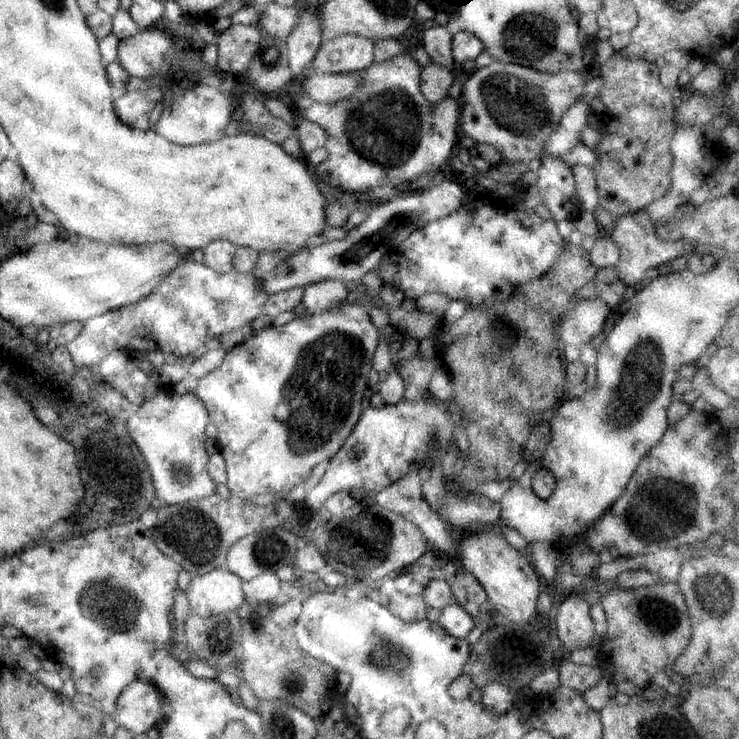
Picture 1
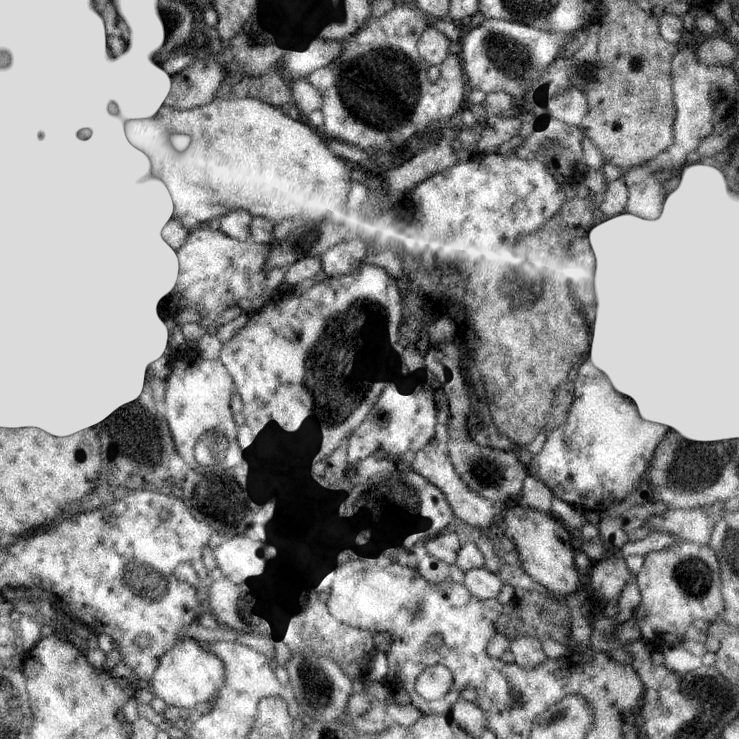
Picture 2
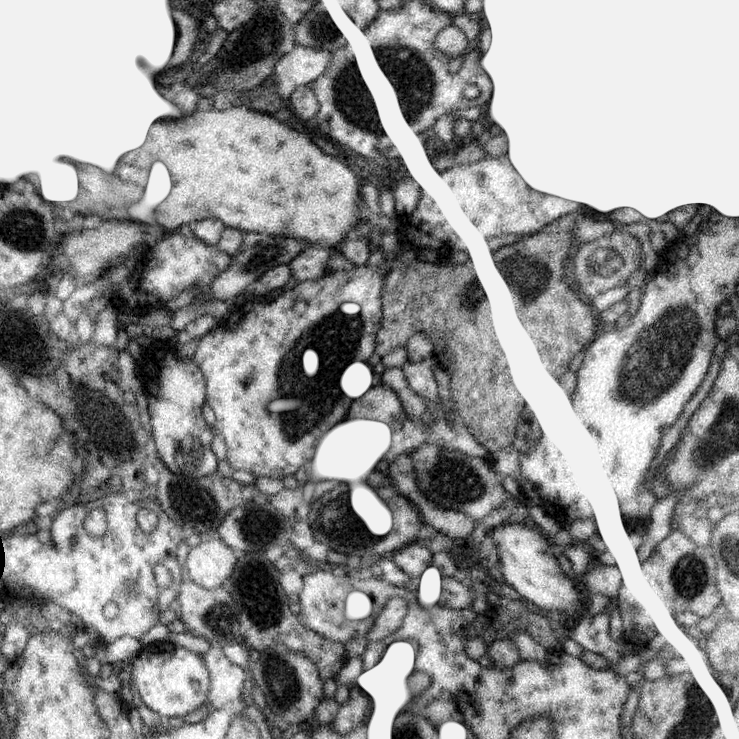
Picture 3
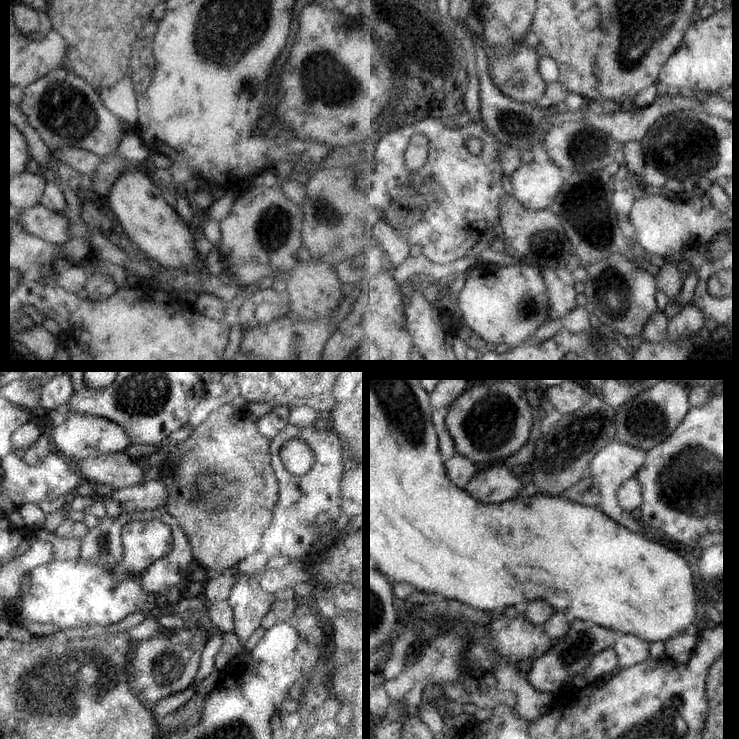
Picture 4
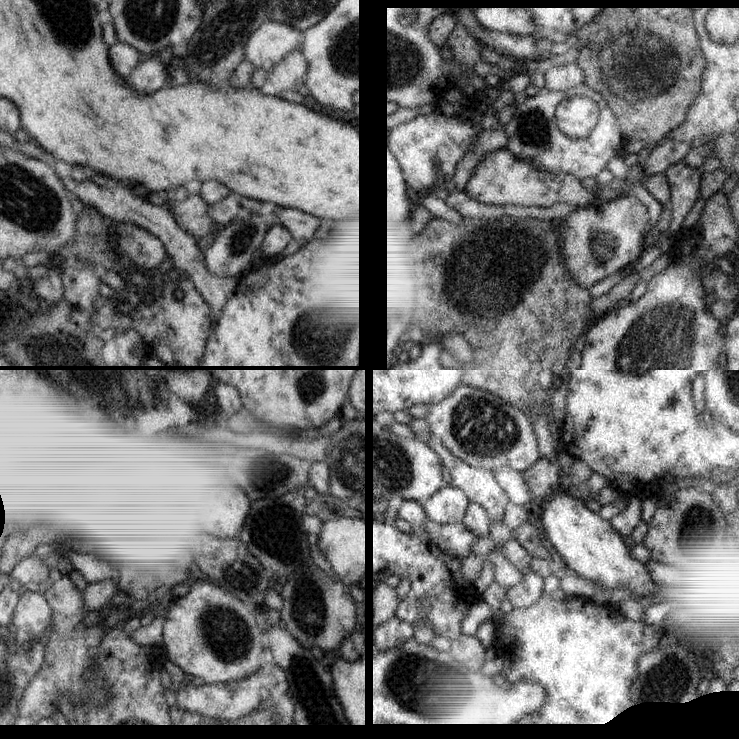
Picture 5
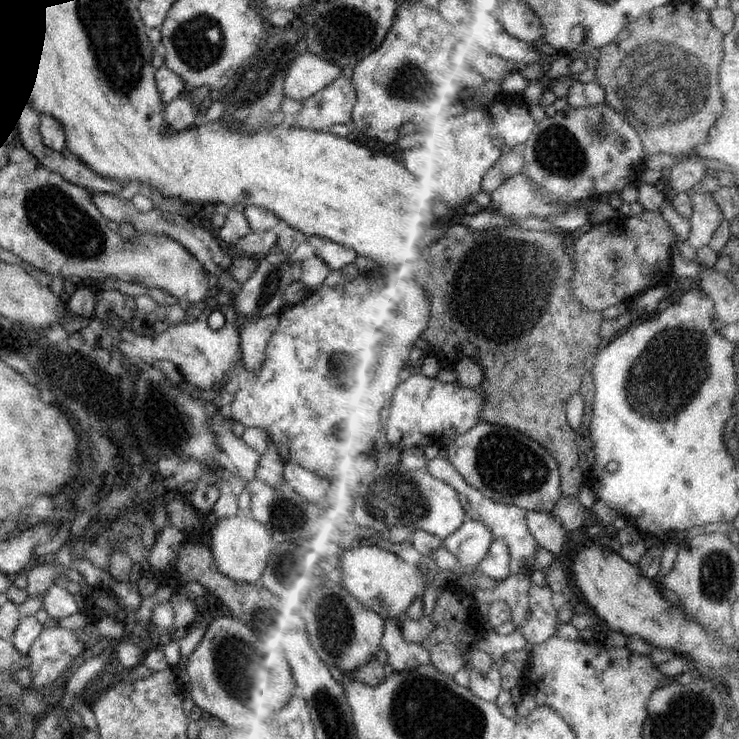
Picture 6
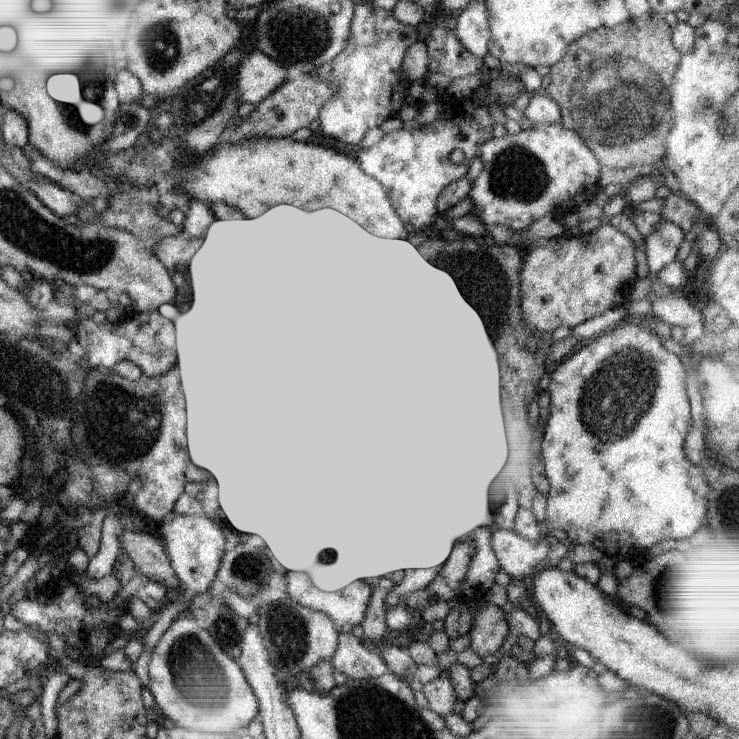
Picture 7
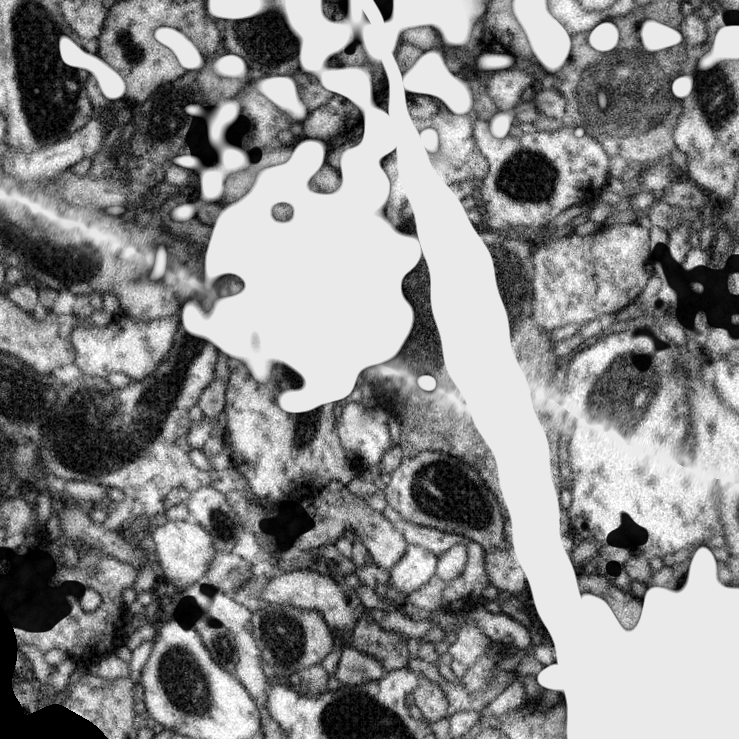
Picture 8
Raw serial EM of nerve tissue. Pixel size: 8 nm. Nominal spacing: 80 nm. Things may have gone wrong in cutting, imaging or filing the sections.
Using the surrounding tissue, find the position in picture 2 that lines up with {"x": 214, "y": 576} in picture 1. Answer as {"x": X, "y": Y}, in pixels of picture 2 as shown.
{"x": 248, "y": 544}

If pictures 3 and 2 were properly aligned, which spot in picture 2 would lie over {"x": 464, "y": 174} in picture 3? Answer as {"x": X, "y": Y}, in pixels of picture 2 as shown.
{"x": 446, "y": 177}

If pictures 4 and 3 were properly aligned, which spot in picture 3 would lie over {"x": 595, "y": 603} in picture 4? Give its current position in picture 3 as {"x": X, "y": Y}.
{"x": 263, "y": 218}

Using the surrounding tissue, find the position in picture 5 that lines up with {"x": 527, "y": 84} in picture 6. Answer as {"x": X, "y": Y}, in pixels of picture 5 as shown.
{"x": 503, "y": 71}

